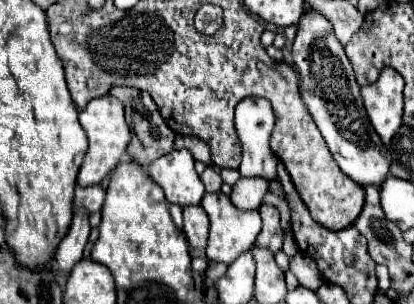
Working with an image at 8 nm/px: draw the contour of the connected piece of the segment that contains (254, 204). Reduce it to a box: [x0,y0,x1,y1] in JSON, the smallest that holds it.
[229,178,269,210]

